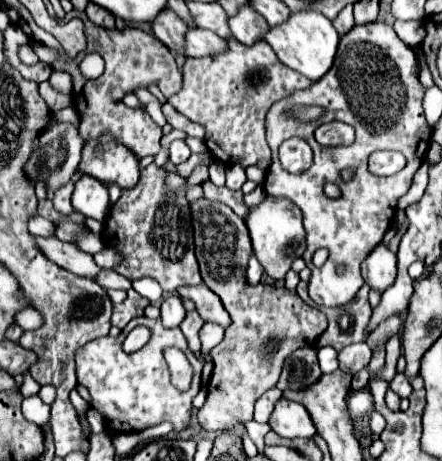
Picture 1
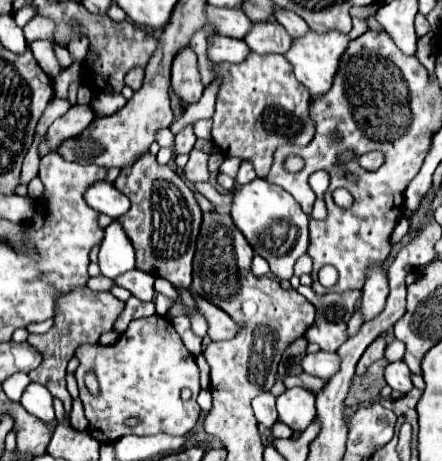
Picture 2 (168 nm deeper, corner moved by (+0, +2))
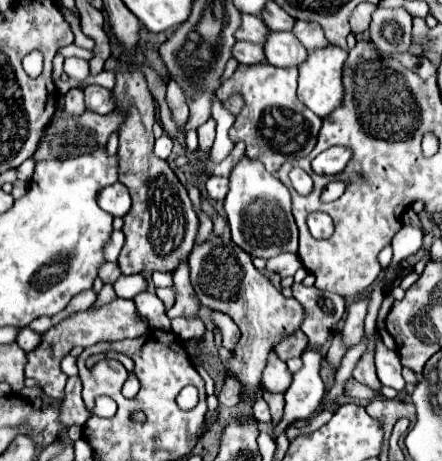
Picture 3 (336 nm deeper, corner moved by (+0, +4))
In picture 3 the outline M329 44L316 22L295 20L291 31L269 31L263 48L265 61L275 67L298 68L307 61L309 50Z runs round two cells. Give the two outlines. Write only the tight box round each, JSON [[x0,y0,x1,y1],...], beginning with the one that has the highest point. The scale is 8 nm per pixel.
[[291,20,329,50],[263,31,309,68]]

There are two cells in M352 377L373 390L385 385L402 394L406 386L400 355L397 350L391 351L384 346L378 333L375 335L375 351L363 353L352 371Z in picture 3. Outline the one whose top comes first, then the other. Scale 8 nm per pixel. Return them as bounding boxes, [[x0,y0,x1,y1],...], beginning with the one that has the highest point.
[[373,335,406,394],[352,350,381,390]]

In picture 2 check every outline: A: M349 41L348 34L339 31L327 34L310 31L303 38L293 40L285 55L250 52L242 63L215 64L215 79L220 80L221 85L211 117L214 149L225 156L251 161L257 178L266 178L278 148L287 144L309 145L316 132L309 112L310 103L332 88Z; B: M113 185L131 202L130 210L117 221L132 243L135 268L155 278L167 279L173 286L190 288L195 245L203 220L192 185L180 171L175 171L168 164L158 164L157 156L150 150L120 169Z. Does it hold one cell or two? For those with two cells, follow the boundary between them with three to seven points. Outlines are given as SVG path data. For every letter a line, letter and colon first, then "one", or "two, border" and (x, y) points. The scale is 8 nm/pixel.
A: two, border (284, 55), (291, 64), (293, 75), (308, 91), (308, 97), (311, 101)
B: one

